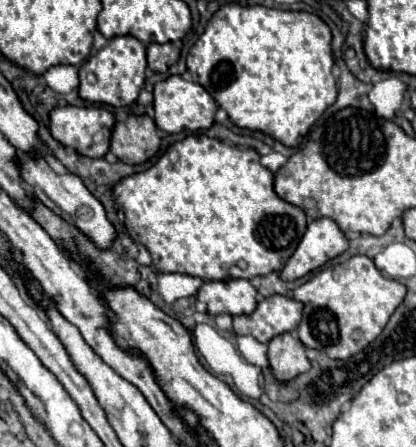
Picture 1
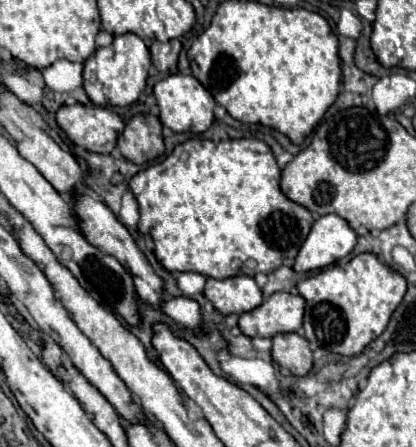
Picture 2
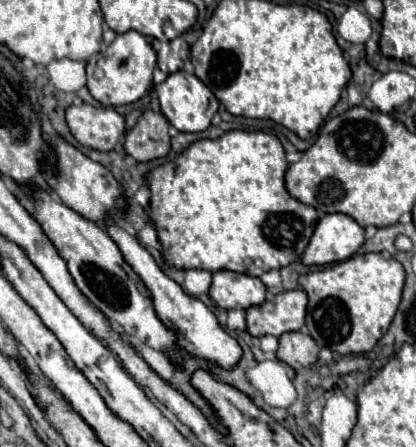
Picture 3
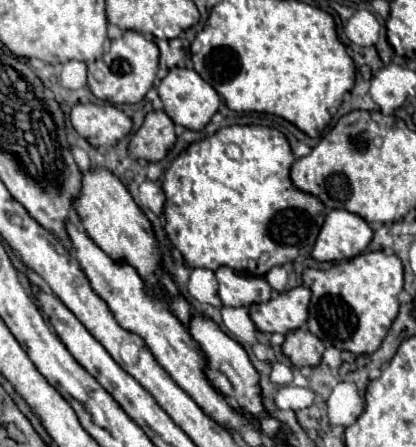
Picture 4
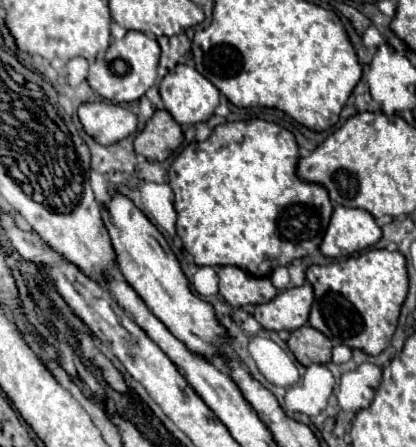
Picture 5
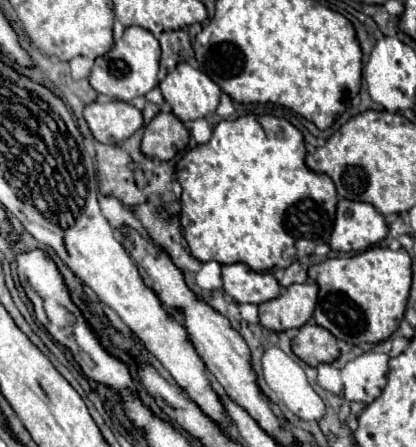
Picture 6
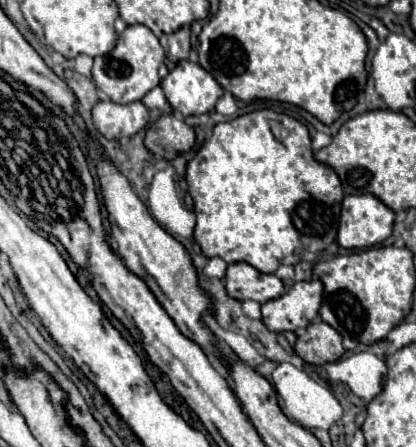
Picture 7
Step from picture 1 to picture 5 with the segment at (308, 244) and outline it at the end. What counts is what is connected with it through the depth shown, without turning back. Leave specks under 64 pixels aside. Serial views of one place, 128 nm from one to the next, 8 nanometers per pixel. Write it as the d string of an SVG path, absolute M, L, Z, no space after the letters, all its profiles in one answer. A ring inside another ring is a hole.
M336 206L328 230L322 238L320 252L328 258L348 258L364 248L374 246L382 236L372 214L358 208Z

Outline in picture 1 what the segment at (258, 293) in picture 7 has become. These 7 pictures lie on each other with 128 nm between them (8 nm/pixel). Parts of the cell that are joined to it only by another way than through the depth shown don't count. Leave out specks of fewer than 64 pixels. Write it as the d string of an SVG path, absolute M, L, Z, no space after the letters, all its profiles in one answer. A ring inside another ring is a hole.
M218 280L204 282L196 294L198 300L208 304L208 314L252 314L256 308L256 290L248 280Z

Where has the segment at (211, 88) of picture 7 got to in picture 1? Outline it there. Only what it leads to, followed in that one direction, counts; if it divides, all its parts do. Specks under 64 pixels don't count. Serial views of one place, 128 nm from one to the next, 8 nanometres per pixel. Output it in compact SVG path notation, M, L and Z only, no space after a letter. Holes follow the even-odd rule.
M170 76L154 86L154 112L156 112L154 120L156 126L168 134L178 134L182 130L190 132L208 130L214 124L216 110L218 106L214 98L200 84L188 82L182 76Z

